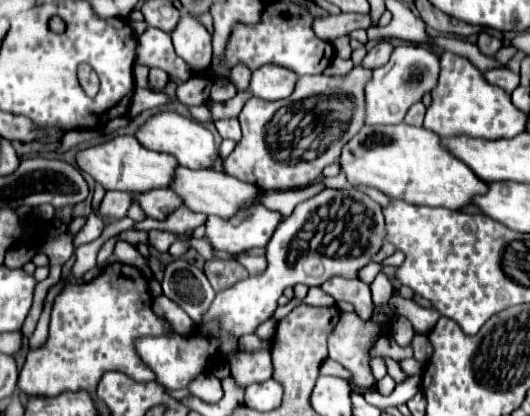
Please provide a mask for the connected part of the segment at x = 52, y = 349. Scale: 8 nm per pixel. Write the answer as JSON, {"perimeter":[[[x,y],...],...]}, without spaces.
{"perimeter":[[[113,262],[103,272],[93,278],[91,282],[83,284],[65,284],[63,290],[55,296],[51,308],[51,322],[49,322],[49,336],[41,348],[29,350],[25,366],[19,374],[19,390],[29,396],[57,396],[63,390],[85,390],[95,394],[95,388],[105,372],[117,370],[133,378],[135,382],[153,382],[153,370],[139,358],[135,350],[135,340],[141,336],[165,336],[171,334],[171,324],[165,318],[159,318],[151,308],[151,294],[149,282],[135,266]]]}

